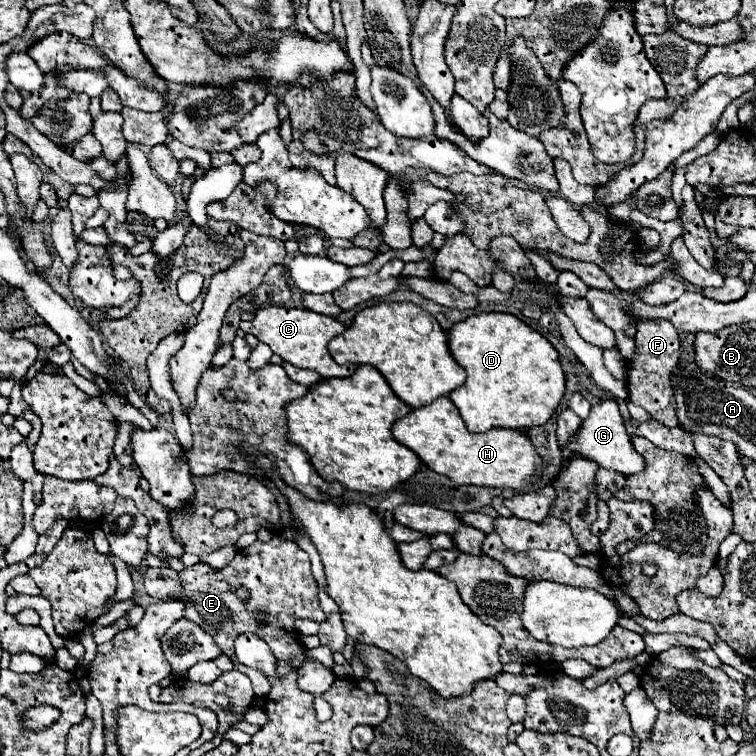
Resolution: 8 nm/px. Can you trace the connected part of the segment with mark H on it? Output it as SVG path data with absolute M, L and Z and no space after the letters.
M439 397L395 421L393 435L399 443L415 451L429 469L447 475L457 485L523 489L541 479L543 461L539 461L535 445L531 445L531 439L523 431L491 429L487 433L471 433L449 397Z

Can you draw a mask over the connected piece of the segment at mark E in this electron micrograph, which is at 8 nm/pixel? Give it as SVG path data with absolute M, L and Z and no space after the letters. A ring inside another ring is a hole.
M273 537L269 543L255 541L253 545L239 549L235 559L223 569L213 569L207 563L197 563L193 567L185 567L179 577L183 585L183 597L179 599L185 605L185 619L195 621L203 631L211 633L215 643L219 643L219 649L231 657L235 669L243 671L251 679L255 695L267 697L269 681L261 671L243 667L235 659L233 641L245 631L263 637L263 641L269 645L269 649L277 657L279 677L285 677L291 669L299 669L309 659L315 659L321 665L327 665L327 669L333 669L333 651L327 647L305 649L299 641L299 631L295 629L297 619L325 619L319 607L319 589L311 575L309 555L295 541L283 541L281 537ZM237 587L249 589L251 597L247 601L239 601L235 595Z

